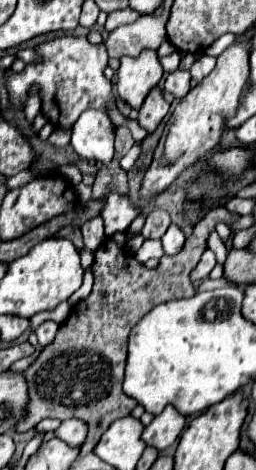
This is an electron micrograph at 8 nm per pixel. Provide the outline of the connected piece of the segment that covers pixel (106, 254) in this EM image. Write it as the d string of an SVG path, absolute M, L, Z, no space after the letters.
M222 207L210 211L206 219L194 227L192 237L186 239L186 245L178 255L162 257L162 273L144 267L114 239L104 239L100 243L94 251L92 293L72 307L72 315L60 325L56 341L48 349L42 349L36 361L24 371L24 379L28 383L28 409L24 419L16 425L16 433L30 431L48 417L60 421L76 417L88 425L88 435L80 453L92 453L100 433L104 433L112 421L130 415L136 401L124 397L122 391L128 333L140 317L156 305L170 299L188 299L196 293L190 273L198 265L200 255L206 249L206 237L214 231L218 221L236 221L236 215Z

